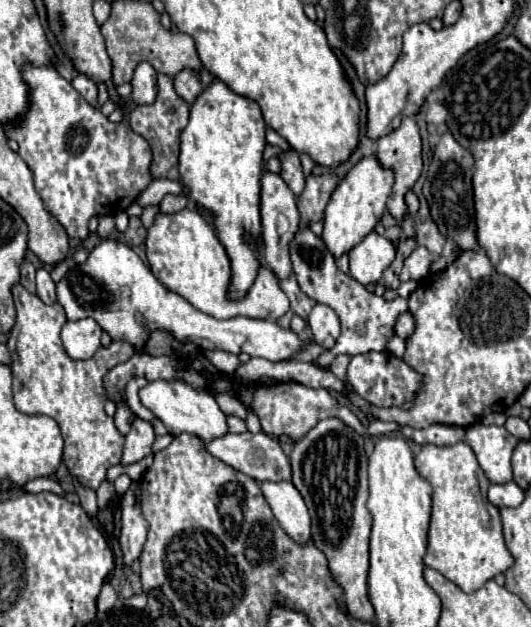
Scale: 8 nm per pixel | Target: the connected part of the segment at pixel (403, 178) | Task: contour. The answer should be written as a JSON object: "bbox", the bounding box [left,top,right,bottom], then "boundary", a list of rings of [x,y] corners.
{"bbox":[375,117,423,219],"boundary":[[[405,117],[395,131],[391,131],[391,133],[379,137],[379,139],[377,139],[375,157],[377,157],[377,161],[381,163],[381,167],[391,169],[391,171],[395,173],[395,183],[393,183],[393,189],[391,189],[391,197],[389,197],[389,201],[387,201],[387,209],[389,209],[389,213],[391,213],[393,217],[403,219],[403,217],[407,215],[403,197],[405,197],[405,193],[415,185],[415,181],[419,179],[421,167],[423,167],[423,163],[421,163],[421,137],[419,137],[419,127],[417,127],[417,123],[415,123],[415,117]]]}

